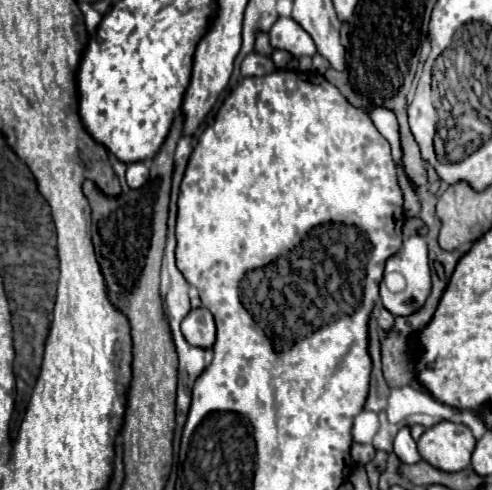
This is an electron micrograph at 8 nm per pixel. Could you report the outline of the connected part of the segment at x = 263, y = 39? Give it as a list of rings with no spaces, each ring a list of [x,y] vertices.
[[[258,31],[258,33],[256,33],[256,53],[260,53],[260,55],[270,55],[270,51],[272,51],[272,47],[270,47],[268,33]]]

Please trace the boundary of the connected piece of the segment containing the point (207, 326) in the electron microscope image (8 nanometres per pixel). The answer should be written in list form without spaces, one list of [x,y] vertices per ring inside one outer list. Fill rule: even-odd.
[[[206,307],[192,309],[184,321],[182,321],[182,335],[190,345],[196,347],[212,347],[216,339],[216,327],[214,327],[214,317]]]

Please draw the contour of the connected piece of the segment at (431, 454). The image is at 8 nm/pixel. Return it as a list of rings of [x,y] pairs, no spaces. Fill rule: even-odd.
[[[440,421],[418,439],[418,453],[440,471],[462,471],[470,465],[476,439],[462,423]]]

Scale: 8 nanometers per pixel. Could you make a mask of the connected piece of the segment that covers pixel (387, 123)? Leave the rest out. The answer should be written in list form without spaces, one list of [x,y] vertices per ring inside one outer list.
[[[374,107],[370,109],[370,119],[372,123],[376,125],[376,129],[388,139],[388,143],[392,145],[392,155],[394,155],[394,161],[400,163],[400,155],[402,155],[402,149],[400,149],[400,139],[398,139],[398,123],[396,123],[396,117],[392,111],[384,109],[384,107]]]

